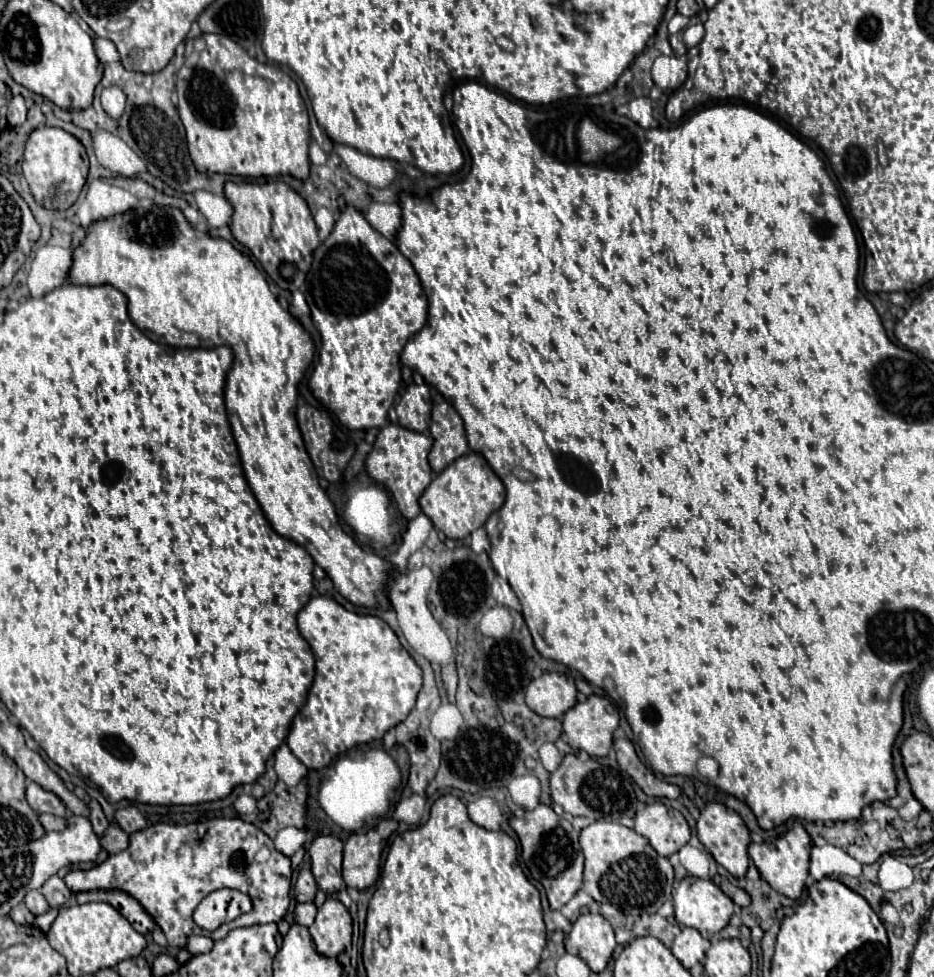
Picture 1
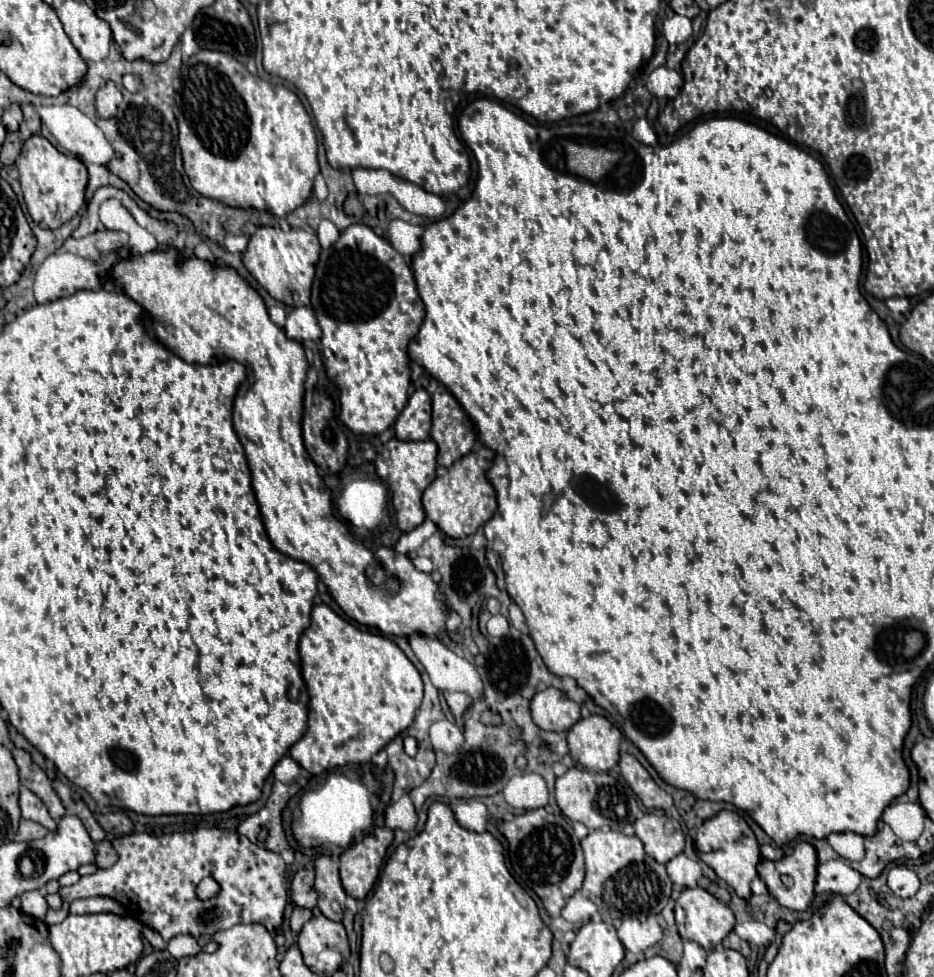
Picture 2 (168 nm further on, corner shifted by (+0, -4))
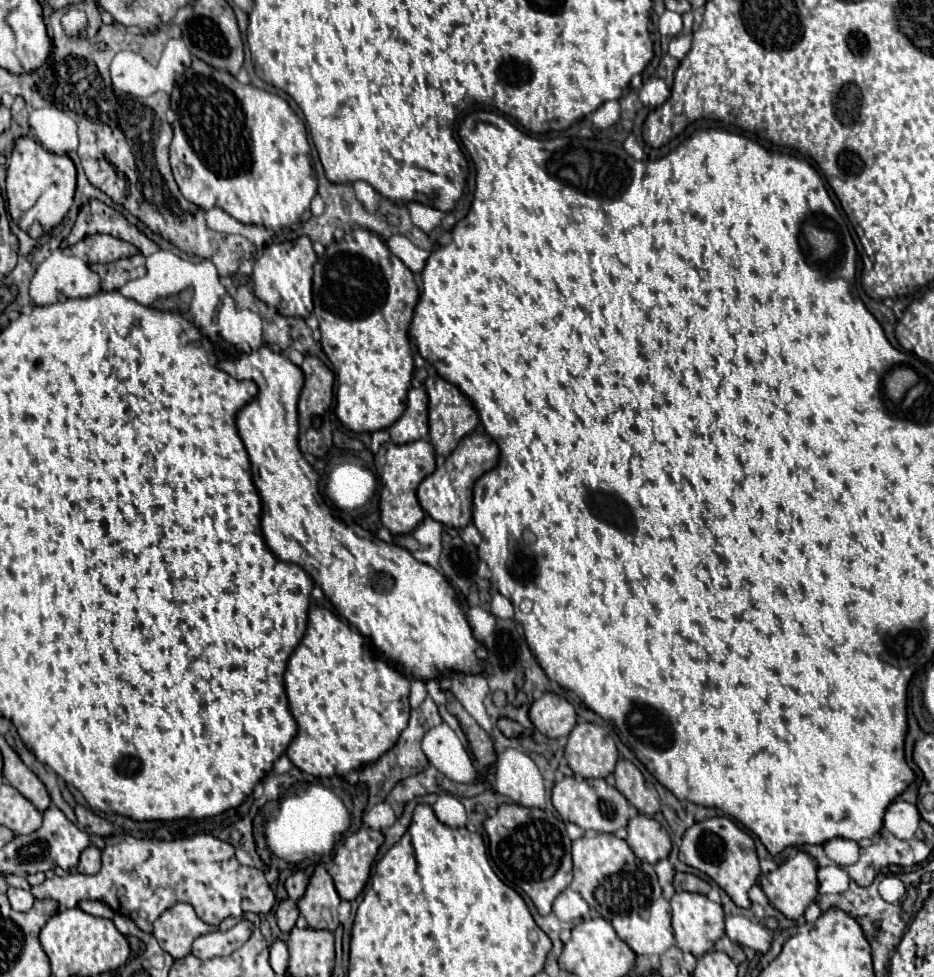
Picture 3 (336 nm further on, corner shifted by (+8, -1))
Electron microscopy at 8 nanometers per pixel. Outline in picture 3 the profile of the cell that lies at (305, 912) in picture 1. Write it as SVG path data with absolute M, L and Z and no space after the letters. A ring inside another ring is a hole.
M287 898L287 900L279 902L275 918L277 918L277 924L279 924L281 932L289 932L295 926L297 916L299 916L299 910L297 910L297 902L295 900Z

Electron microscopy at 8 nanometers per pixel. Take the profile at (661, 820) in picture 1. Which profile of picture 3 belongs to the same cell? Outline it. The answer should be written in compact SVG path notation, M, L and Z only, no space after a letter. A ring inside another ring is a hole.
M637 814L635 818L629 820L627 844L631 846L639 860L649 864L665 860L671 852L671 840L667 830L657 820L645 814Z

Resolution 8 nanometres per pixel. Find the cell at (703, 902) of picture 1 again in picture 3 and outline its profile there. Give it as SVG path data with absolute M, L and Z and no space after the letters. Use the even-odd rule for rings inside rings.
M675 892L671 898L671 920L673 920L673 934L677 940L677 948L683 952L691 952L695 958L701 958L705 952L709 952L715 942L725 934L723 926L723 908L717 902L711 902L703 894L691 894L691 892Z

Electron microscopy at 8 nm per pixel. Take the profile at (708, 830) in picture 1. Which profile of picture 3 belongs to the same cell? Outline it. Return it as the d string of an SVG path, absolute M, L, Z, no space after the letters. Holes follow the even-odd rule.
M715 816L715 818L693 824L683 834L683 842L679 848L679 860L683 864L693 866L699 872L707 874L711 880L715 880L719 884L719 888L723 888L727 892L727 896L739 908L751 906L747 892L757 884L757 880L761 876L761 868L759 868L753 838L745 830L741 830L733 820L729 820L725 816Z

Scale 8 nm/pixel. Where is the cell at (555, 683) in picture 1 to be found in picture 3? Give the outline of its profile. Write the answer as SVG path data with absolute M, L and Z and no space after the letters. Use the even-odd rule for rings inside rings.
M543 694L529 708L529 718L535 728L547 738L565 738L577 724L575 708L557 694Z

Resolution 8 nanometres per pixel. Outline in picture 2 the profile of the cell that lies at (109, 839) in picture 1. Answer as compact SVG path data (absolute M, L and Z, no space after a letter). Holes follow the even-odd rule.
M103 839L103 841L99 841L99 843L95 845L95 855L97 855L95 863L97 863L99 867L111 867L111 865L119 859L119 855L117 855L117 851L113 849L113 845L111 845L109 839Z

